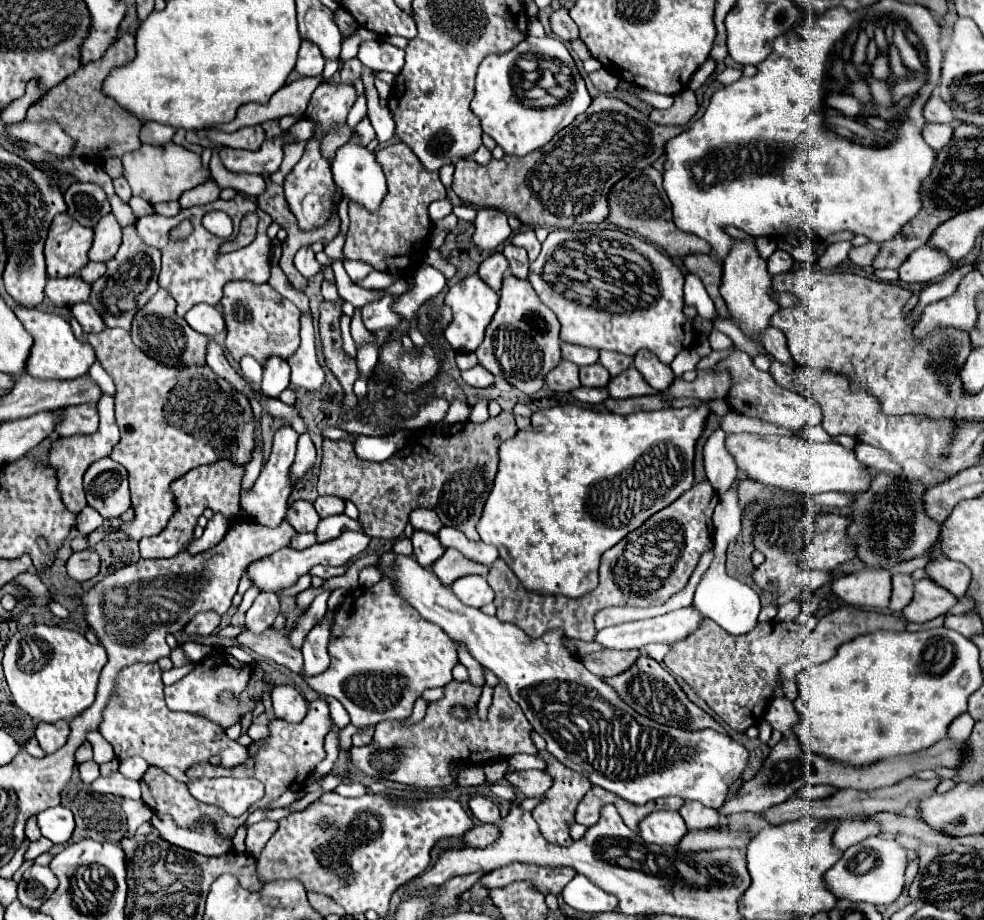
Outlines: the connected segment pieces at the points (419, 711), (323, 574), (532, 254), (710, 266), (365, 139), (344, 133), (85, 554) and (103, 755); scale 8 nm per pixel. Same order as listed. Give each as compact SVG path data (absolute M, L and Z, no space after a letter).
M421 698L417 699L413 706L413 711L410 717L402 720L405 725L411 725L422 720L426 714L426 709L429 701Z
M315 566L311 568L311 576L319 576L319 578L329 578L329 576L339 576L339 574L345 574L347 572L347 566L339 566L339 568L327 568L327 566Z
M525 228L525 230L517 232L517 234L513 236L511 244L515 244L515 246L523 246L523 248L529 252L529 262L535 262L535 258L537 258L539 252L541 252L541 244L539 244L539 240L535 238L533 228Z
M689 254L689 256L685 256L683 264L685 264L687 272L701 278L701 282L707 288L707 294L711 296L711 300L713 300L713 304L717 308L717 314L721 314L723 318L729 318L725 300L719 294L719 278L723 274L721 264L713 262L713 258L709 254Z
M367 116L357 124L357 132L361 134L361 144L369 144L375 138L375 130L373 130L373 126L371 126Z
M345 123L340 130L332 130L323 140L321 140L321 152L325 158L333 158L335 150L339 146L343 146L343 142L347 142L351 136L351 129Z
M83 550L83 552L73 552L71 558L65 564L67 574L77 580L85 582L93 578L99 572L99 556L93 550Z
M91 732L89 736L87 736L87 740L91 742L91 746L93 746L93 752L95 752L95 762L97 764L103 764L103 762L111 762L111 760L115 760L117 756L115 756L115 752L113 752L113 746L99 734L99 732Z

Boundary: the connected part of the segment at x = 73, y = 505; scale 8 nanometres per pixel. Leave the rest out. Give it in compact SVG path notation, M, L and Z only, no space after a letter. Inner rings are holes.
M101 392L101 398L97 400L97 412L99 412L97 432L77 434L77 436L69 436L69 438L57 438L47 452L47 462L55 468L55 474L57 474L57 492L61 494L61 500L71 514L79 514L79 510L83 510L87 506L85 492L83 492L83 474L85 474L87 466L91 466L95 460L99 460L103 456L109 456L115 442L119 442L119 428L115 422L115 398L111 394Z

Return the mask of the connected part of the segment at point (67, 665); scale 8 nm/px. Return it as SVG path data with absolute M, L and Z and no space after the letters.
M33 624L17 630L5 646L3 670L13 702L33 720L57 722L73 720L95 700L95 690L107 652L101 644L91 644L75 630Z

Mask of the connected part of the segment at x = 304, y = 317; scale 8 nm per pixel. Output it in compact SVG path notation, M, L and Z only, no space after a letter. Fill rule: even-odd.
M311 312L301 313L300 324L301 346L287 360L291 366L291 386L301 392L319 392L325 384L325 370L317 358Z

